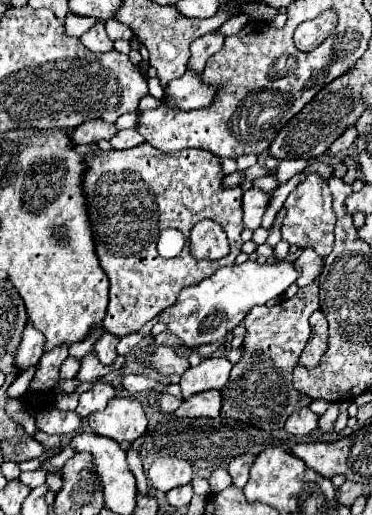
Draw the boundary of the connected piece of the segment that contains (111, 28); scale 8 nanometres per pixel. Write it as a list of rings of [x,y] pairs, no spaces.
[[[110,19],[110,21],[106,21],[106,33],[108,33],[108,37],[110,39],[132,39],[132,31],[130,31],[130,27],[126,27],[126,25],[122,25],[118,19]]]

